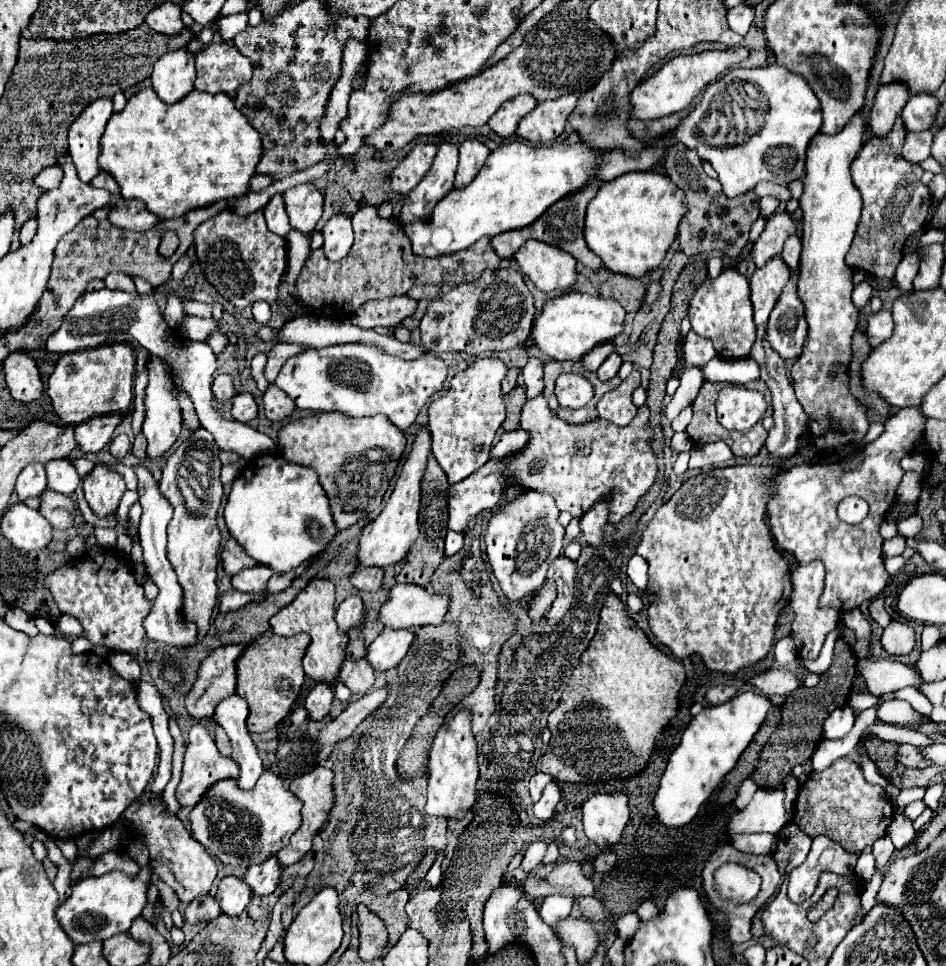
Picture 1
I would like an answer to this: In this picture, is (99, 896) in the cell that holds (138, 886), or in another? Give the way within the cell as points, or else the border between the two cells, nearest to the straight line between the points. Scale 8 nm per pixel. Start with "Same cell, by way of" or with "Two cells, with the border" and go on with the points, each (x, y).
Same cell, by way of (99, 887)

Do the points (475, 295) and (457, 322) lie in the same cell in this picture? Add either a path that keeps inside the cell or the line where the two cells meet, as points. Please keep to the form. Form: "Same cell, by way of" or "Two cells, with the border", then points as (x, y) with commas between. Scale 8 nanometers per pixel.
Same cell, by way of (466, 309)

